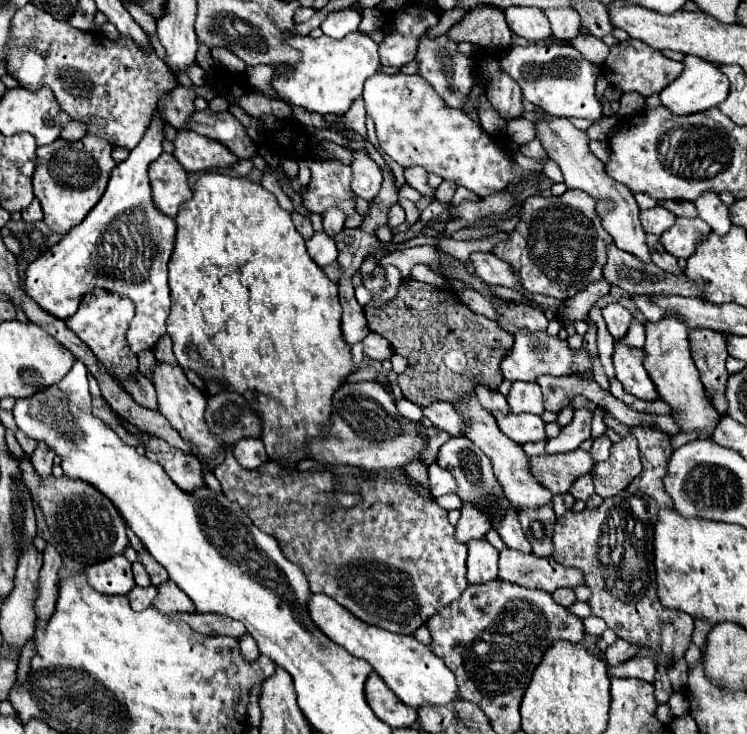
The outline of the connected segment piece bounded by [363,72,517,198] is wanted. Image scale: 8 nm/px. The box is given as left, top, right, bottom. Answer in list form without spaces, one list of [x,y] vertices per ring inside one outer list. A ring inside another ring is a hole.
[[[383,74],[367,78],[363,100],[367,114],[373,118],[377,128],[377,140],[381,150],[393,158],[399,166],[421,166],[427,172],[451,180],[475,192],[479,198],[499,192],[513,184],[513,158],[509,157],[500,141],[487,134],[481,124],[469,118],[459,108],[447,108],[441,96],[423,80],[419,74]],[[425,134],[437,134],[441,140],[423,140]]]

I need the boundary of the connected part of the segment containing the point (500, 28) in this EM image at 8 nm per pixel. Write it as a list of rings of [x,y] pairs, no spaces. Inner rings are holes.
[[[477,8],[465,14],[465,18],[449,30],[455,42],[471,42],[489,50],[505,50],[511,46],[511,30],[499,8]]]

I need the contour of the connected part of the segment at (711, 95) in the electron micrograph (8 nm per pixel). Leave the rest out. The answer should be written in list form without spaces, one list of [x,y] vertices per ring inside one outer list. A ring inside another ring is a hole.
[[[685,56],[683,60],[685,68],[677,80],[673,80],[663,92],[659,94],[661,104],[675,116],[687,116],[687,114],[697,114],[705,112],[717,104],[721,104],[727,94],[729,94],[729,80],[723,72],[719,72],[711,62],[699,58],[699,56]]]

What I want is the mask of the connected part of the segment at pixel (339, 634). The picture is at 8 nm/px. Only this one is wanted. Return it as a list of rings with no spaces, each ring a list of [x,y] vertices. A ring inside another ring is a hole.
[[[313,594],[307,606],[309,606],[309,616],[315,622],[315,626],[335,644],[347,648],[347,652],[351,652],[353,656],[371,662],[373,670],[407,706],[419,708],[423,700],[429,704],[449,704],[449,702],[459,700],[455,676],[449,672],[445,662],[437,658],[429,646],[419,644],[413,636],[393,634],[377,626],[369,626],[325,594]]]

